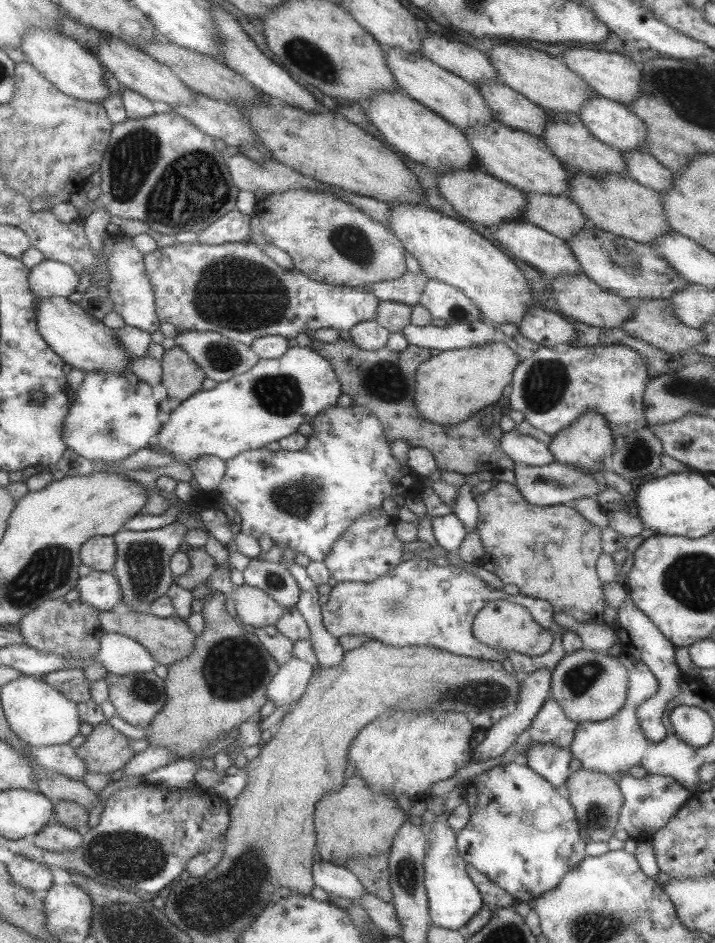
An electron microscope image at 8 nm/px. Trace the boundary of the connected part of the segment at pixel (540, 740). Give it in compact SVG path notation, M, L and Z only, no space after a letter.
M550 696L544 701L544 705L528 729L530 737L527 746L530 744L556 744L560 748L570 749L576 727L577 722L565 716L564 708Z

